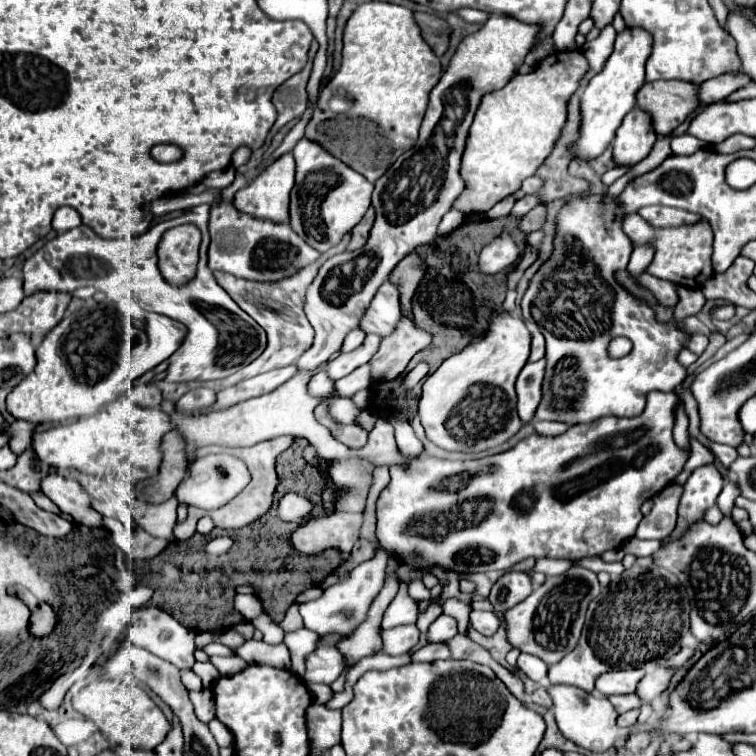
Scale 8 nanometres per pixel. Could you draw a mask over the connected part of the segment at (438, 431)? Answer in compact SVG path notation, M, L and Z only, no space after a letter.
M508 312L494 314L492 326L480 342L466 346L462 352L444 360L436 372L428 374L418 404L418 416L422 418L426 438L450 452L482 452L508 442L522 426L516 412L514 382L522 366L528 362L528 354L530 354L530 332L526 324Z

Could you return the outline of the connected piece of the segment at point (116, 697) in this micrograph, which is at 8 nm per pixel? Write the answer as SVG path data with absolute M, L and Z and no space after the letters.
M100 680L88 684L72 698L74 710L78 710L84 718L92 720L96 728L116 744L130 744L134 748L152 750L156 748L170 732L170 724L162 710L150 700L150 696L136 684L122 684L120 680Z

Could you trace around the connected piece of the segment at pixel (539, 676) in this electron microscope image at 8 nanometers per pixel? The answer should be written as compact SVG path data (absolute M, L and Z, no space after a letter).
M520 654L518 658L518 668L534 682L540 682L544 684L546 682L546 676L548 676L548 666L538 660L536 656L530 656L530 654Z

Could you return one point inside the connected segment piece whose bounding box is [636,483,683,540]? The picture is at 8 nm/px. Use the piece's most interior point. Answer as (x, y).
(660, 522)

